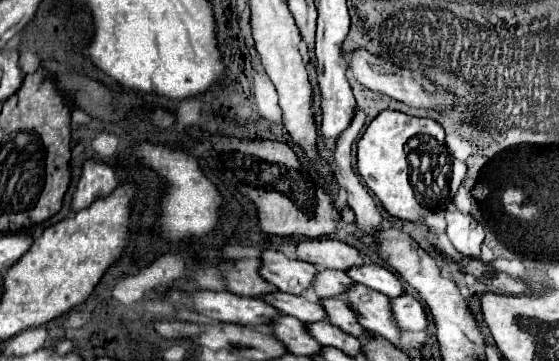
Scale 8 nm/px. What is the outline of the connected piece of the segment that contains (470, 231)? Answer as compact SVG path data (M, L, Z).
M450 210L450 212L446 212L446 222L448 222L446 234L448 234L450 242L454 244L454 248L466 256L480 256L480 244L484 240L484 228L474 220L474 216L462 214L460 210Z

